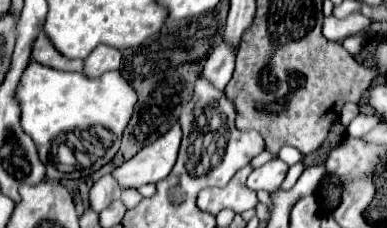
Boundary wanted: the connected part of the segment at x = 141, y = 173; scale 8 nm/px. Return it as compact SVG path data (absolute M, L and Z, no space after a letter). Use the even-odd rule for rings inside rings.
M175 124L167 134L163 134L147 148L141 148L131 160L115 168L111 174L115 176L121 188L139 188L149 182L155 184L163 180L175 166L179 144L181 128L179 124Z

